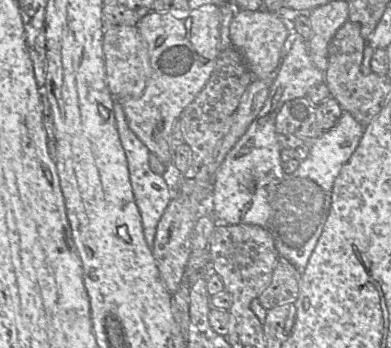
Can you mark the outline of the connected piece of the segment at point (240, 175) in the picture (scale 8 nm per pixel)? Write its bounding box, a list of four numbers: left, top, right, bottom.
[202,32,365,274]

